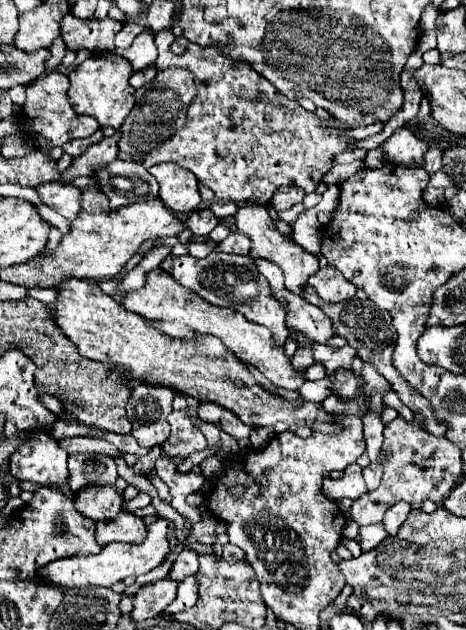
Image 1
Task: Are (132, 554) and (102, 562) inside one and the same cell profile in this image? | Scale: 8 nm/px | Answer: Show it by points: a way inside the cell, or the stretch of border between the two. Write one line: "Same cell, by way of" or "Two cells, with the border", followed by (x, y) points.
Same cell, by way of (134, 556)

